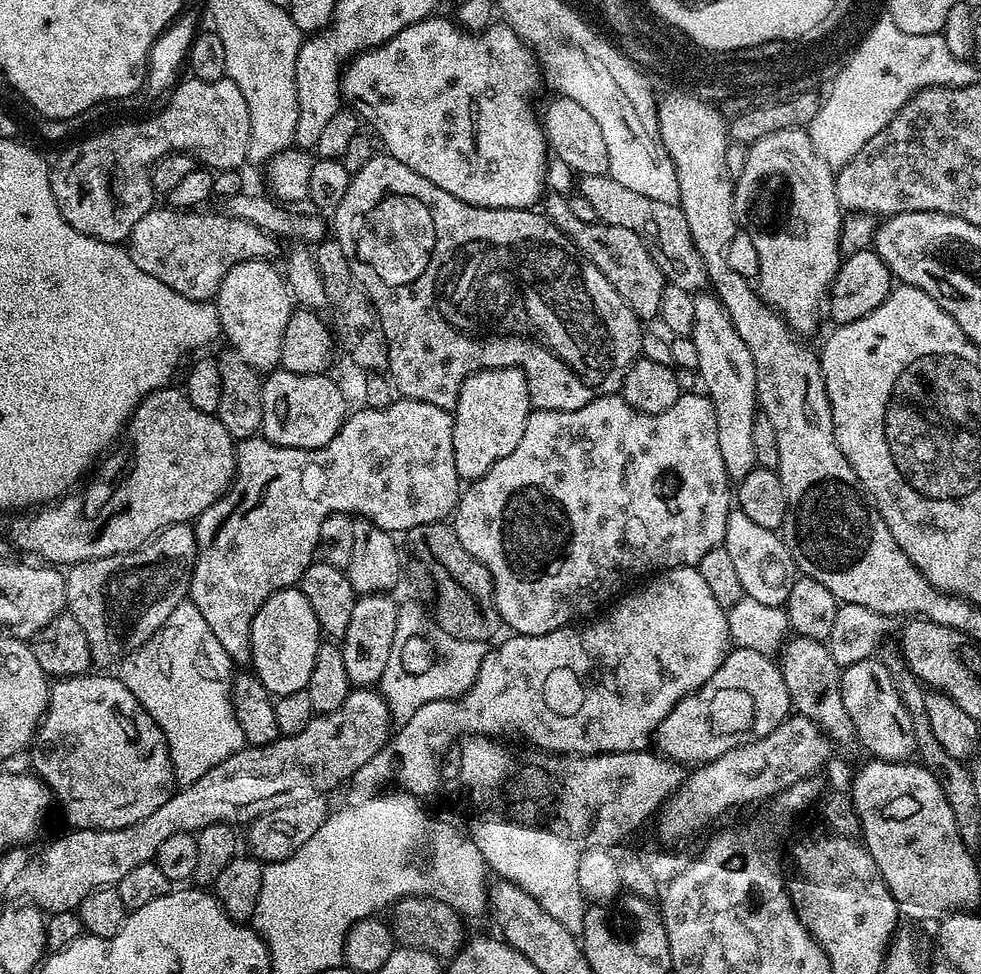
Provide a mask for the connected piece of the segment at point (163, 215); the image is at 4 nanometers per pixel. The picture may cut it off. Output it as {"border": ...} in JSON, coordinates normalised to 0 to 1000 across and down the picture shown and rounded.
{"border":[[[156,213],[137,232],[128,247],[128,258],[135,267],[149,281],[161,285],[169,294],[173,294],[181,302],[195,308],[215,309],[230,281],[241,271],[252,267],[277,265],[281,259],[281,246],[273,238],[268,238],[264,229],[246,226],[240,222],[203,222],[200,216],[176,216],[174,213]]]}

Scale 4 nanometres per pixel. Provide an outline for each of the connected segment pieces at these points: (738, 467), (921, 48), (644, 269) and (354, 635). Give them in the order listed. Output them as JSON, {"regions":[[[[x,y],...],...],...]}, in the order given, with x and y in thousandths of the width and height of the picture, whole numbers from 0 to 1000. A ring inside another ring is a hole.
{"regions":[[[[710,303],[707,307],[707,339],[704,346],[707,355],[712,355],[712,386],[716,391],[717,401],[725,411],[730,422],[730,432],[732,433],[732,462],[736,462],[736,474],[740,478],[740,487],[743,494],[753,495],[765,487],[768,480],[772,479],[769,470],[769,453],[767,443],[769,441],[769,429],[773,425],[773,412],[771,409],[771,377],[769,368],[765,363],[762,353],[752,347],[748,339],[742,321],[735,315],[734,309],[729,303]]],[[[906,23],[897,25],[888,38],[878,43],[872,62],[858,72],[847,102],[836,109],[834,117],[822,129],[826,146],[841,169],[855,175],[873,161],[875,154],[901,134],[919,109],[945,88],[964,88],[984,81],[977,59],[968,55],[961,36],[918,37]]],[[[582,221],[578,223],[578,227],[579,238],[583,241],[584,248],[588,251],[586,254],[606,273],[610,273],[610,277],[614,277],[622,294],[626,294],[626,298],[634,302],[638,314],[642,314],[642,318],[646,318],[646,322],[652,325],[653,330],[661,331],[664,324],[665,328],[672,325],[679,289],[667,265],[662,261],[661,255],[654,248],[654,244],[650,244],[650,240],[642,236],[615,228],[595,230]]],[[[396,610],[367,612],[357,630],[357,639],[345,662],[359,704],[379,706],[386,703],[389,692],[393,688],[393,680],[398,676],[398,667],[404,650],[406,627],[405,617],[400,617],[400,614]]]]}

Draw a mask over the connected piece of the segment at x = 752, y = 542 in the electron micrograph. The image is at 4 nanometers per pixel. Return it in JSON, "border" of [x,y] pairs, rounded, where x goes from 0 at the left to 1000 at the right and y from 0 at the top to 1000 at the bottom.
{"border":[[[746,530],[742,533],[736,561],[747,576],[759,611],[764,615],[791,623],[798,623],[802,619],[811,582],[803,560],[794,547],[786,542],[770,539],[765,533]]]}

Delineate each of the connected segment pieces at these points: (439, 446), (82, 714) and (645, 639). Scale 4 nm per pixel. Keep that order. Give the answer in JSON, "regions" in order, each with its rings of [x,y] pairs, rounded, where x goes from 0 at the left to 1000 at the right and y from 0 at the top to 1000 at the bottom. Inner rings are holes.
{"regions":[[[[411,409],[401,410],[399,415],[392,419],[368,418],[368,423],[360,422],[352,430],[347,438],[347,445],[332,458],[327,460],[293,460],[283,458],[279,454],[270,452],[268,447],[262,446],[247,452],[241,456],[241,488],[236,490],[236,496],[231,505],[215,517],[212,523],[200,531],[198,541],[200,544],[200,580],[196,586],[196,597],[192,599],[194,618],[202,622],[202,630],[210,634],[210,643],[218,647],[218,655],[226,659],[226,667],[235,676],[238,683],[249,684],[257,676],[257,640],[263,630],[263,626],[268,622],[270,616],[274,616],[281,608],[286,608],[288,604],[296,604],[305,601],[308,589],[314,584],[314,580],[319,578],[324,567],[322,549],[324,544],[328,544],[328,536],[336,532],[336,528],[341,526],[354,526],[362,528],[364,531],[378,534],[386,542],[401,548],[415,547],[417,542],[430,540],[431,538],[442,538],[460,531],[465,525],[471,504],[471,494],[465,475],[463,474],[463,454],[461,453],[461,428],[462,424],[455,419],[438,417],[436,413],[426,413],[425,411],[413,411]]],[[[87,692],[85,694],[67,694],[58,697],[52,703],[49,711],[49,729],[45,732],[44,739],[41,740],[40,747],[37,748],[35,757],[35,767],[33,772],[33,784],[36,794],[49,806],[50,813],[65,829],[65,834],[69,837],[69,842],[74,851],[78,850],[130,850],[134,846],[145,844],[153,836],[157,836],[157,832],[161,832],[161,828],[165,828],[165,823],[169,823],[173,816],[173,808],[171,804],[176,804],[175,796],[175,779],[171,777],[171,763],[165,754],[165,749],[157,741],[157,737],[153,737],[151,731],[145,730],[141,717],[137,717],[137,713],[133,713],[133,708],[117,693],[114,694],[94,694],[95,692]]],[[[713,582],[708,583],[682,583],[666,590],[660,597],[661,601],[649,610],[648,613],[640,612],[621,632],[599,641],[595,646],[588,643],[576,643],[566,645],[564,649],[558,649],[551,653],[531,653],[529,651],[519,652],[519,657],[514,657],[503,669],[493,669],[487,692],[483,700],[478,704],[472,715],[464,719],[443,719],[434,721],[422,729],[424,739],[436,739],[436,768],[440,764],[462,763],[461,756],[468,757],[470,754],[483,756],[495,756],[501,758],[514,758],[521,747],[538,747],[534,756],[546,768],[564,774],[582,774],[584,776],[606,776],[612,773],[654,771],[662,767],[667,753],[672,743],[676,741],[684,729],[694,718],[713,708],[725,693],[732,688],[734,681],[744,668],[744,654],[742,651],[742,629],[732,618],[728,618],[728,610],[724,610],[719,595],[716,593]]]]}

